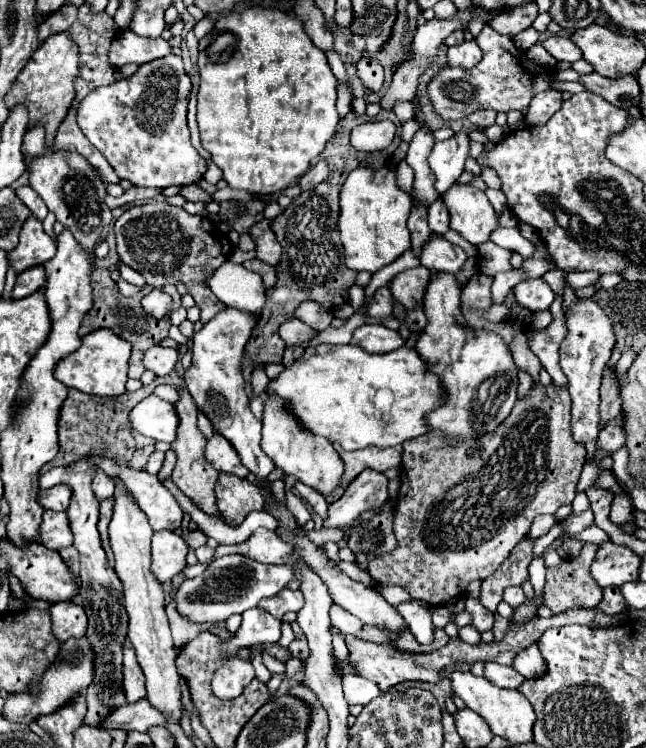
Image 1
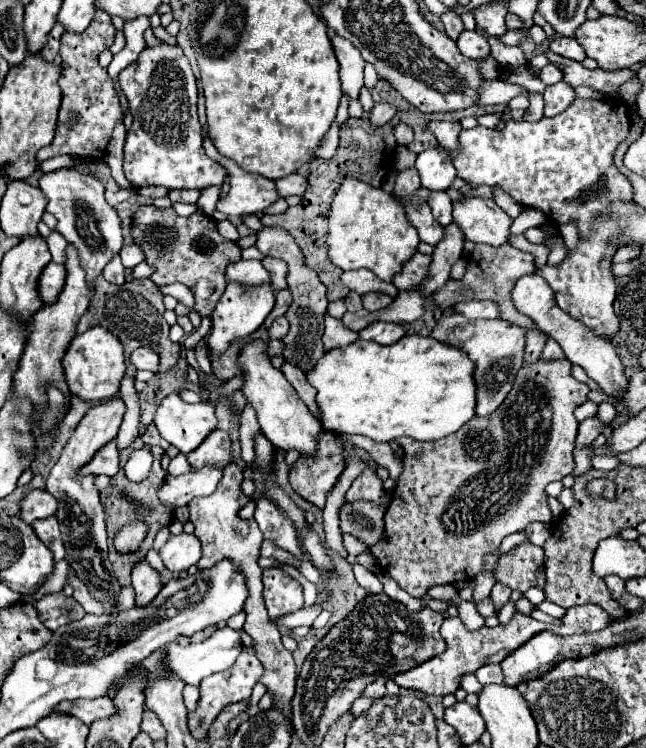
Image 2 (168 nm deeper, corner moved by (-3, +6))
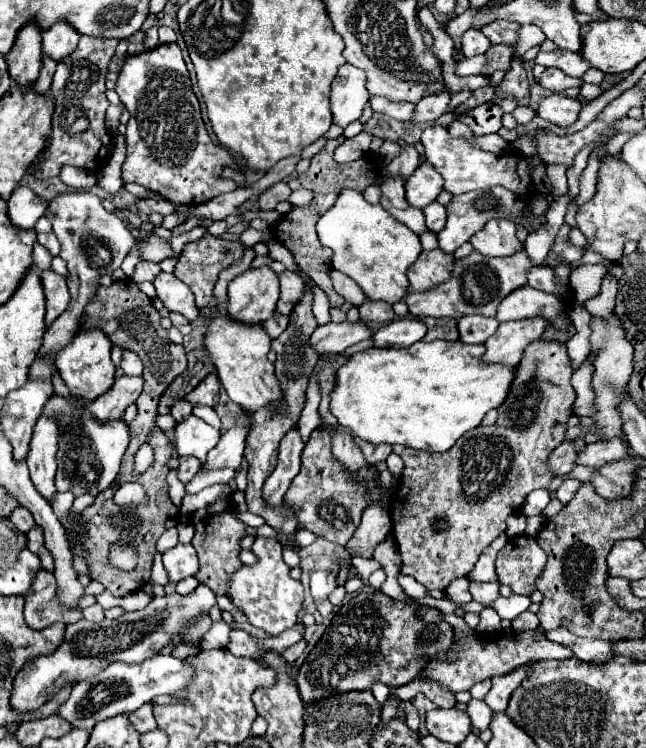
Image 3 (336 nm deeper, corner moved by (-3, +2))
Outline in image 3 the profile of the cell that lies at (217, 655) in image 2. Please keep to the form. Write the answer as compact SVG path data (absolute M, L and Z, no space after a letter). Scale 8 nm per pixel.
M156 654L140 664L112 662L100 674L76 682L72 686L70 698L56 710L56 716L66 720L72 728L90 732L100 720L106 720L118 714L130 714L138 710L142 704L150 702L154 696L178 692L180 688L184 688L184 684L188 684L188 680L192 680L192 668L188 668L184 660L174 658L170 654L166 656Z

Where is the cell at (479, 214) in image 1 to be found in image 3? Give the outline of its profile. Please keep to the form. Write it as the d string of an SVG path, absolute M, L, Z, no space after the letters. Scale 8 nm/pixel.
M490 220L470 238L470 244L484 256L512 256L524 250L524 244L516 238L516 226L508 220Z

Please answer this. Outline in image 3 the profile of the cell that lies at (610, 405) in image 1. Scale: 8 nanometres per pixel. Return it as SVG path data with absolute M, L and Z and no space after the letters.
M562 442L548 458L548 468L552 470L552 476L566 476L572 472L572 460L576 458L574 442Z

